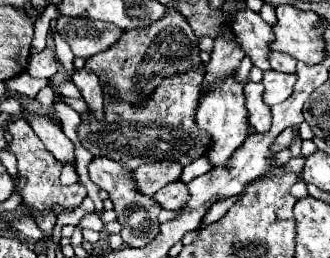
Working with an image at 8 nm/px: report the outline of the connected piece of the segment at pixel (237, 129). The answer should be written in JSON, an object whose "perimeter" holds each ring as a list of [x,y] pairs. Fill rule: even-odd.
{"perimeter":[[[229,76],[219,88],[209,90],[209,94],[205,94],[203,102],[197,108],[195,122],[197,122],[197,128],[207,132],[211,138],[209,150],[205,154],[205,158],[211,162],[211,168],[229,168],[231,156],[245,142],[247,130],[249,130],[243,86],[239,82],[233,82],[233,76]]]}

